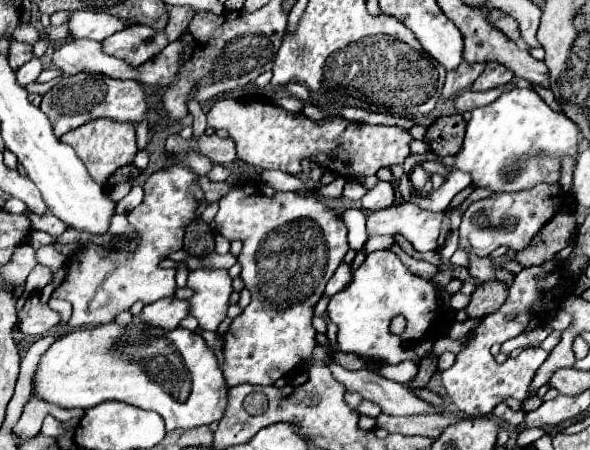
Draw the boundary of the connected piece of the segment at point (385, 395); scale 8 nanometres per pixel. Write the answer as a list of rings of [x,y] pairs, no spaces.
[[[331,358],[329,367],[336,381],[340,381],[350,391],[358,391],[364,399],[378,403],[382,407],[382,413],[386,413],[386,415],[438,413],[438,409],[434,405],[418,399],[414,393],[408,391],[408,387],[404,387],[396,381],[390,381],[382,375],[376,375],[368,369],[346,371]]]

